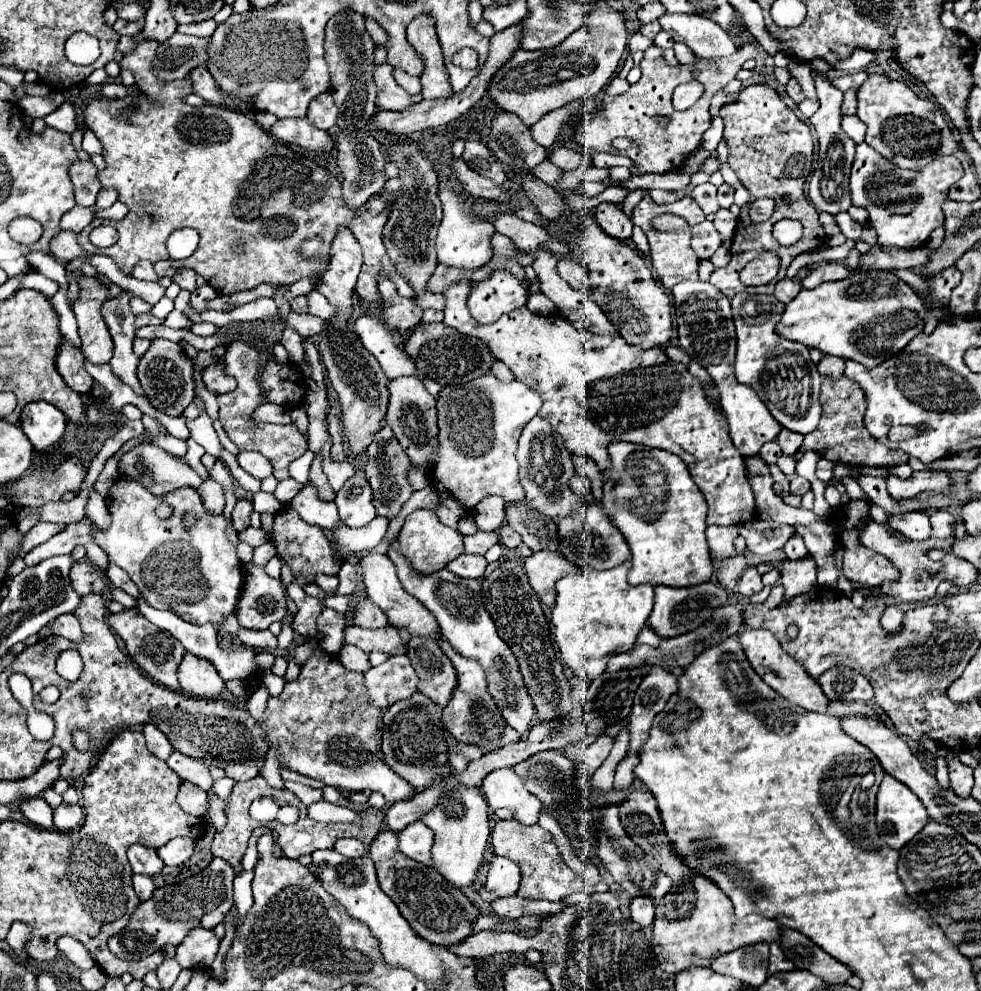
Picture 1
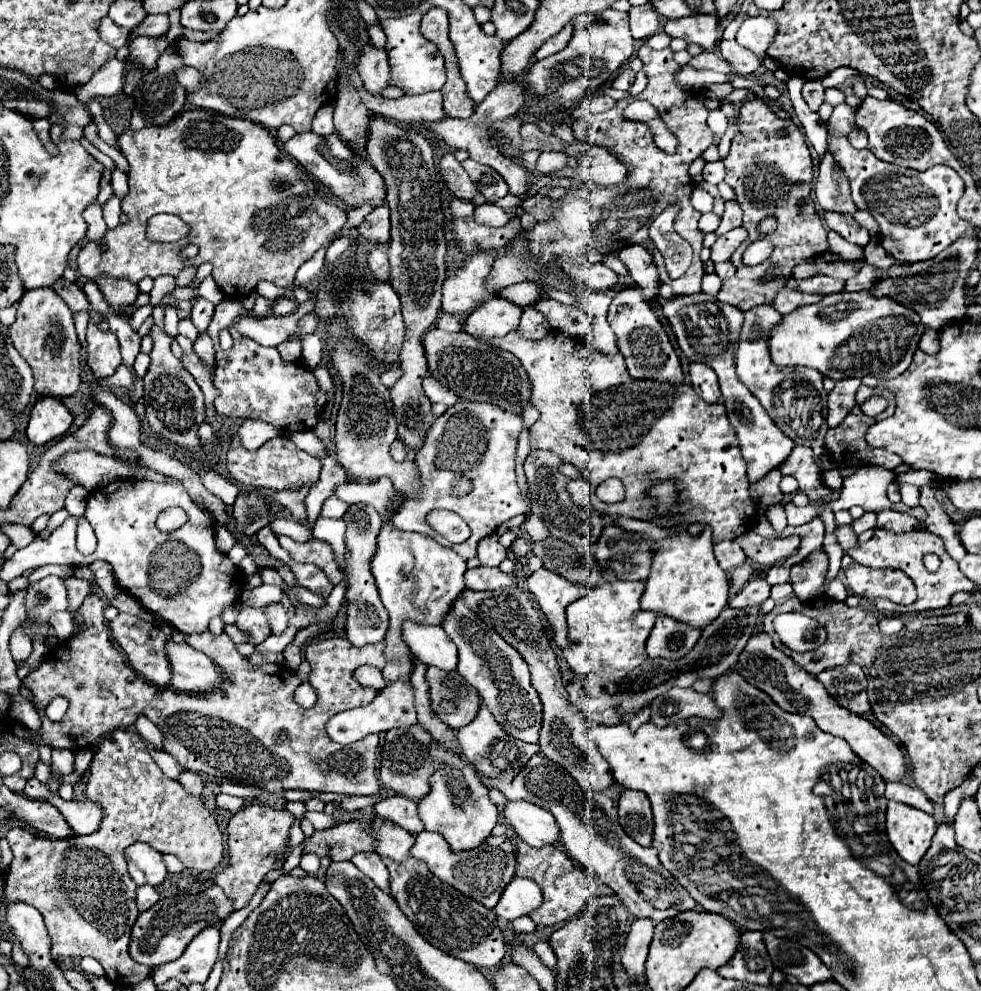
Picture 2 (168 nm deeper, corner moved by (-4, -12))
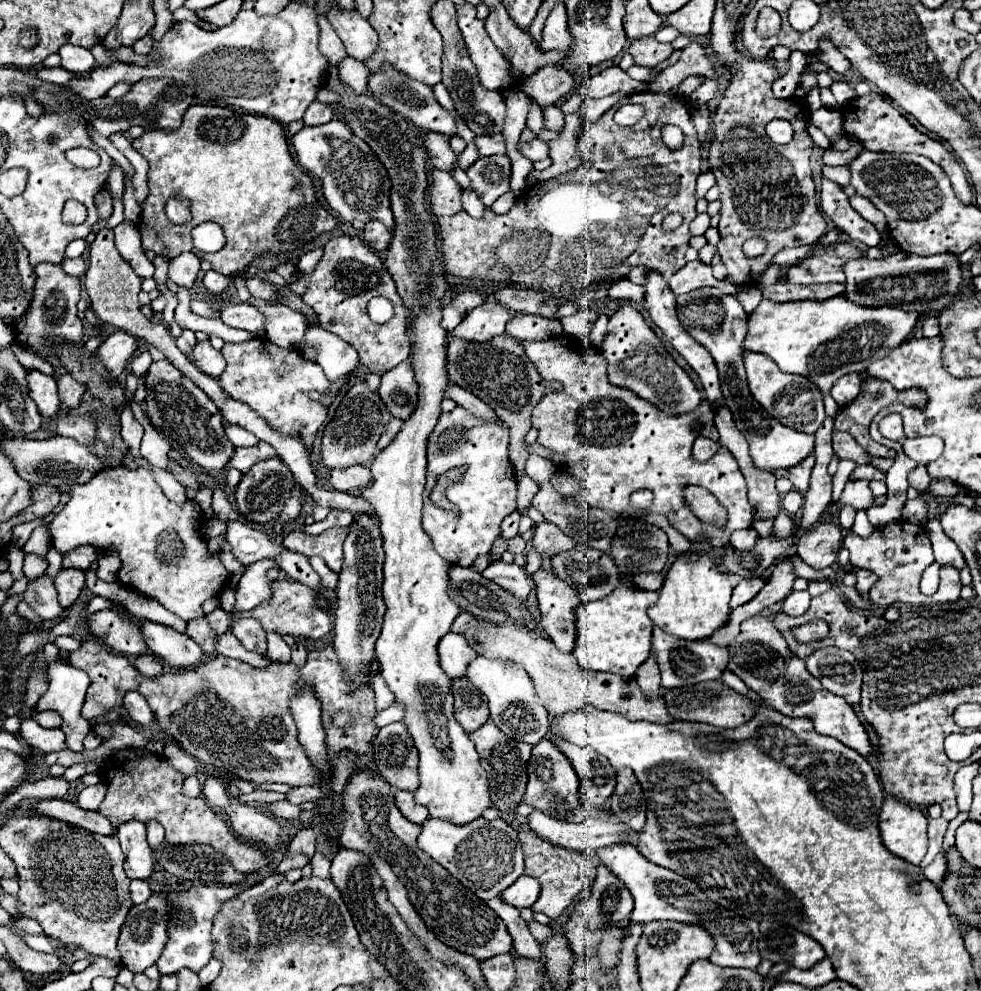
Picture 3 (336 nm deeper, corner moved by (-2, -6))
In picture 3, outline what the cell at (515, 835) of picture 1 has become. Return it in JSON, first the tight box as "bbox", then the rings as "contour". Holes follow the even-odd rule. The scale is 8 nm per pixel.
{"bbox":[518,831,596,919],"contour":[[[532,831],[518,833],[518,839],[520,839],[520,845],[524,849],[524,863],[526,863],[524,875],[536,877],[540,881],[540,887],[542,887],[538,901],[532,905],[532,911],[544,913],[550,919],[560,917],[564,913],[564,909],[578,899],[582,889],[592,883],[592,879],[596,875],[596,861],[580,851],[570,851],[570,849],[552,845],[552,843],[536,837]]]}

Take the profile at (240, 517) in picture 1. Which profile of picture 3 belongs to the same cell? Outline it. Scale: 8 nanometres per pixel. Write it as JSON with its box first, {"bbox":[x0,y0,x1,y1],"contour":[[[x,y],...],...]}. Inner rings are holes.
{"bbox":[234,457,294,523],"contour":[[[278,457],[268,459],[264,463],[256,463],[256,467],[252,467],[252,471],[248,471],[248,475],[244,475],[240,485],[236,487],[236,493],[234,493],[236,509],[240,511],[240,515],[246,521],[254,521],[254,523],[276,521],[290,497],[292,487],[294,487],[294,477],[288,471],[288,467],[284,467],[284,463],[280,463]]]}

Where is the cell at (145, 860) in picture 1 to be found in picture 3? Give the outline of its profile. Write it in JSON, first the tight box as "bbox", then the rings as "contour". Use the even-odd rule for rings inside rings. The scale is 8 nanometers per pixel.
{"bbox":[116,821,154,879],"contour":[[[140,821],[124,823],[118,827],[116,835],[126,855],[126,875],[130,879],[148,879],[154,869],[154,851],[146,841],[146,825]]]}

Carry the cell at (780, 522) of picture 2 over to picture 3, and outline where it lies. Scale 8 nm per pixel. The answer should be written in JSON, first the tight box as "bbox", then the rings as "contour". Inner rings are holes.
{"bbox":[774,509,794,537],"contour":[[[782,509],[774,519],[774,537],[788,537],[792,531],[792,525],[794,525],[792,517]]]}

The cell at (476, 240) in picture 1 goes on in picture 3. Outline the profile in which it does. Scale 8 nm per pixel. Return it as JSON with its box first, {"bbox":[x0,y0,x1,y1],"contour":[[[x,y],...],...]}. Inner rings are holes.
{"bbox":[520,337,754,547],"contour":[[[560,337],[520,343],[540,375],[556,375],[556,381],[562,383],[560,391],[544,395],[534,407],[532,425],[538,429],[538,443],[552,449],[560,457],[560,463],[566,461],[566,471],[578,477],[582,493],[576,495],[576,499],[580,503],[614,513],[636,515],[636,511],[628,505],[630,493],[650,489],[654,493],[654,503],[648,513],[666,515],[670,525],[690,541],[698,541],[698,533],[706,533],[714,547],[726,545],[732,531],[752,525],[754,515],[746,499],[746,483],[734,455],[726,447],[720,447],[706,463],[696,463],[692,459],[690,451],[696,433],[690,425],[694,421],[702,425],[700,435],[718,441],[714,407],[708,401],[702,401],[692,413],[666,415],[634,391],[612,385],[606,373],[608,363],[600,351],[578,353],[568,345],[570,339],[560,343]],[[686,485],[700,485],[716,495],[718,503],[728,511],[724,527],[714,527],[698,517],[692,517],[692,511],[686,507],[682,495]]]}

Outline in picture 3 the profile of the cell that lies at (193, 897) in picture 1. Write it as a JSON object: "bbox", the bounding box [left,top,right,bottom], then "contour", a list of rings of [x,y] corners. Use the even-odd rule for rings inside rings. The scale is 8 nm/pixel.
{"bbox":[118,893,170,973],"contour":[[[154,893],[146,903],[134,905],[126,917],[126,923],[120,931],[118,947],[122,953],[122,963],[132,973],[142,973],[150,965],[156,963],[156,959],[162,955],[166,943],[168,943],[168,927],[170,927],[170,899],[166,899],[162,893]]]}

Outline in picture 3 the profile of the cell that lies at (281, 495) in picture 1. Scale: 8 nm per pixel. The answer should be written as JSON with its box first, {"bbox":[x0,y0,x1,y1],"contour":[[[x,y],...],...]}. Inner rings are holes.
{"bbox":[330,465,372,491],"contour":[[[360,465],[360,467],[348,467],[348,469],[332,469],[330,471],[330,485],[336,491],[350,491],[350,489],[360,489],[366,487],[372,481],[370,469]]]}

